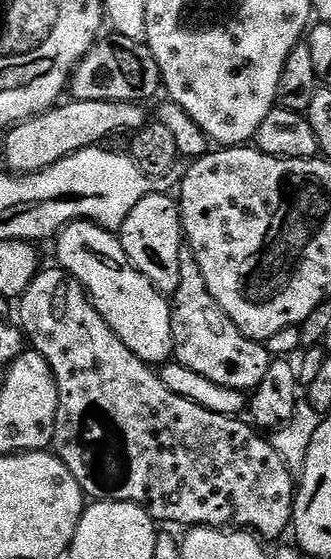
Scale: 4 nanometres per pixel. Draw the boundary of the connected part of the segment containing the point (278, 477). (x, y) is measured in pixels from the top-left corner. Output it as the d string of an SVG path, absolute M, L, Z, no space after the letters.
M62 268L54 269L44 269L36 274L29 284L29 288L18 299L17 318L19 314L19 319L17 319L17 322L22 333L29 339L30 349L37 351L46 360L55 377L59 403L57 404L57 416L55 417L53 453L63 461L65 468L69 468L69 472L73 472L77 484L81 484L84 495L88 499L97 502L132 502L141 508L145 508L149 512L149 516L159 524L176 522L177 525L183 526L182 528L197 526L238 528L246 530L263 540L279 538L286 530L288 533L295 517L297 482L293 477L293 472L288 469L285 460L281 460L281 456L276 452L270 441L254 425L248 424L246 421L244 421L245 423L239 422L243 420L238 417L226 418L217 412L209 412L205 408L193 404L193 400L185 400L181 396L177 396L177 392L169 392L169 388L165 388L165 384L161 384L158 373L148 363L141 361L112 332L109 324L105 324L105 320L96 312L95 305L87 297L87 291L83 289L76 278L72 278Z

